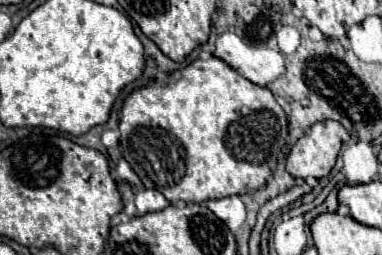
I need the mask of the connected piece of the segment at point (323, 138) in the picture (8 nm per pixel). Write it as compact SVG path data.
M322 121L312 125L306 135L292 147L286 159L286 171L294 179L328 177L342 143L348 139L348 131L336 121Z

